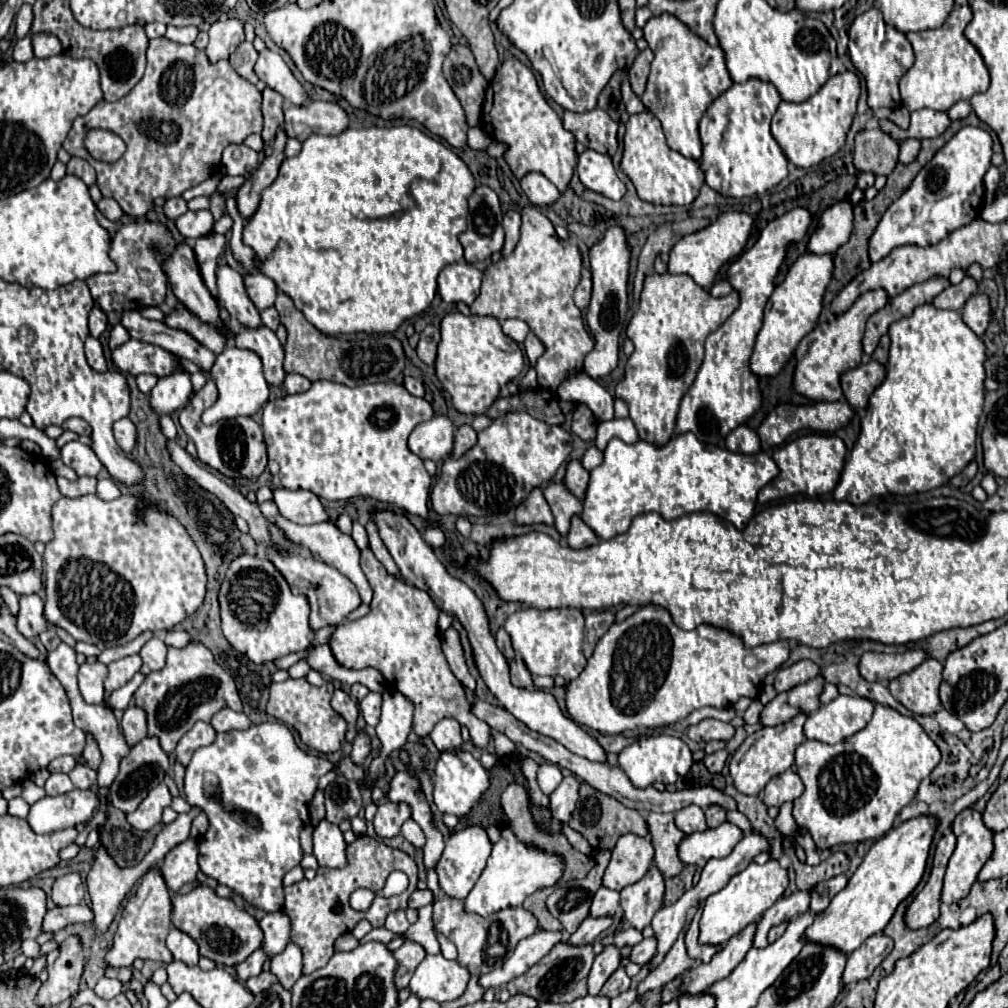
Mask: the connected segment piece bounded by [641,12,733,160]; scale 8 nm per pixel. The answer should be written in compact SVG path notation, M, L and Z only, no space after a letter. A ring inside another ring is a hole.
M667 12L649 18L643 26L643 34L655 58L651 62L647 90L641 96L641 100L645 108L659 118L669 148L681 152L685 158L699 160L699 120L705 114L707 106L733 84L725 64L725 54L719 46L709 46L703 38L693 34L681 20Z

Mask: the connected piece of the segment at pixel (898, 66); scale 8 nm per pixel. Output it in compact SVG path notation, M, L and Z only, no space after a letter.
M877 8L867 10L865 14L857 16L849 28L849 56L853 66L863 74L867 84L867 102L877 116L887 116L897 106L901 106L899 94L899 80L905 72L913 66L913 48L911 42L903 32L893 26L887 26L881 12Z

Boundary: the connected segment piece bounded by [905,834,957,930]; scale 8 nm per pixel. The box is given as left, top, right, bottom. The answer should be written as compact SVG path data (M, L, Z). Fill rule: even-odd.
M947 834L939 840L937 850L935 850L935 858L933 858L931 876L929 876L925 888L915 896L915 900L911 902L911 906L905 912L905 922L909 928L913 928L913 930L925 928L925 926L931 926L939 918L943 876L945 876L947 862L955 850L955 842L957 840L953 834Z

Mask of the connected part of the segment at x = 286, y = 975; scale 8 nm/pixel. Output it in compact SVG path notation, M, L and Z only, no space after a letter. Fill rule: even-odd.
M289 942L287 948L271 960L271 972L287 990L291 990L291 986L301 978L301 968L301 948L293 942Z

